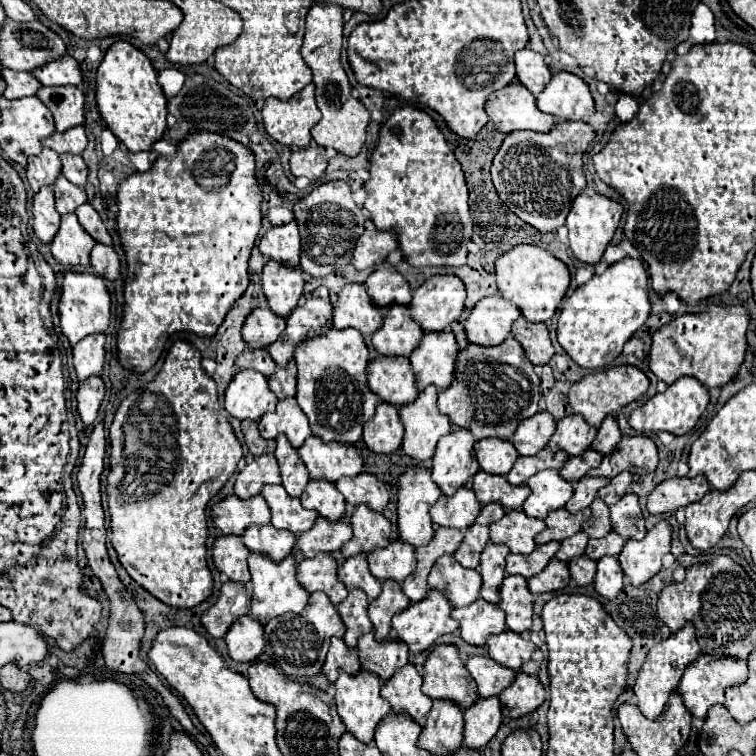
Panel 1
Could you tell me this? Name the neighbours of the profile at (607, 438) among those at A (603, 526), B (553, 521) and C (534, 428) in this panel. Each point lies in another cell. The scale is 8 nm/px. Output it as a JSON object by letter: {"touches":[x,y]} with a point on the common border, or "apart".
{"A":"apart","B":"apart","C":"apart"}

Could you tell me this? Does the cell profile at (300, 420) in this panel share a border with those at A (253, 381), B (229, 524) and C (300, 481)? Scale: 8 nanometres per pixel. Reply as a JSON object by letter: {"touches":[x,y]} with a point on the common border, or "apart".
{"A":{"touches":[269,412]},"B":"apart","C":{"touches":[288,440]}}

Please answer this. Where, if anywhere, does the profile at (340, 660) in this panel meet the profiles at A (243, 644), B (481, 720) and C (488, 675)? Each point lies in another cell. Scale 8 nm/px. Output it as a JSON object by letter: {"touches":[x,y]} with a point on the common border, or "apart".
{"A":"apart","B":"apart","C":"apart"}

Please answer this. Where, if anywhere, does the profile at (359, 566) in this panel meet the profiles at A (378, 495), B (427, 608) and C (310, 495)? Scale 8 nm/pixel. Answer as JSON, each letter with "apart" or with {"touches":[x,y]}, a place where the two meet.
{"A":"apart","B":"apart","C":"apart"}

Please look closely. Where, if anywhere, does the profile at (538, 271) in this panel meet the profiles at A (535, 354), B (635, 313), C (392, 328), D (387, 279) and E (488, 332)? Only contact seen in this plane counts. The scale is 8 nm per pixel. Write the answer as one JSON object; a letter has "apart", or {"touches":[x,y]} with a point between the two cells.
{"A":{"touches":[529,320]},"B":{"touches":[559,306]},"C":"apart","D":"apart","E":{"touches":[511,303]}}

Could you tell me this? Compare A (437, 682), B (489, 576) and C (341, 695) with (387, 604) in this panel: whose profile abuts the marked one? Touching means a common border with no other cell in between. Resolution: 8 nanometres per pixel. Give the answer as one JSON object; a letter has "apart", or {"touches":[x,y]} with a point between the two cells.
{"A":"apart","B":"apart","C":"apart"}

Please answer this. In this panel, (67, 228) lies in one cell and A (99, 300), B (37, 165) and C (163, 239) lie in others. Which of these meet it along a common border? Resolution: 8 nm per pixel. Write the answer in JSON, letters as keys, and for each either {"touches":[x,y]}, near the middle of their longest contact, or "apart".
{"A":{"touches":[76,269]},"B":"apart","C":"apart"}

